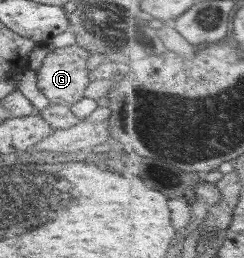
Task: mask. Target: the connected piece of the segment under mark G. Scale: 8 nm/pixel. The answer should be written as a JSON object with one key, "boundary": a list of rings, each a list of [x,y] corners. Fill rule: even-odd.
{"boundary":[[[76,44],[62,47],[62,49],[50,48],[40,69],[35,71],[36,88],[40,90],[50,105],[70,107],[83,98],[84,88],[90,81],[86,73],[86,60],[92,50],[77,47]]]}

